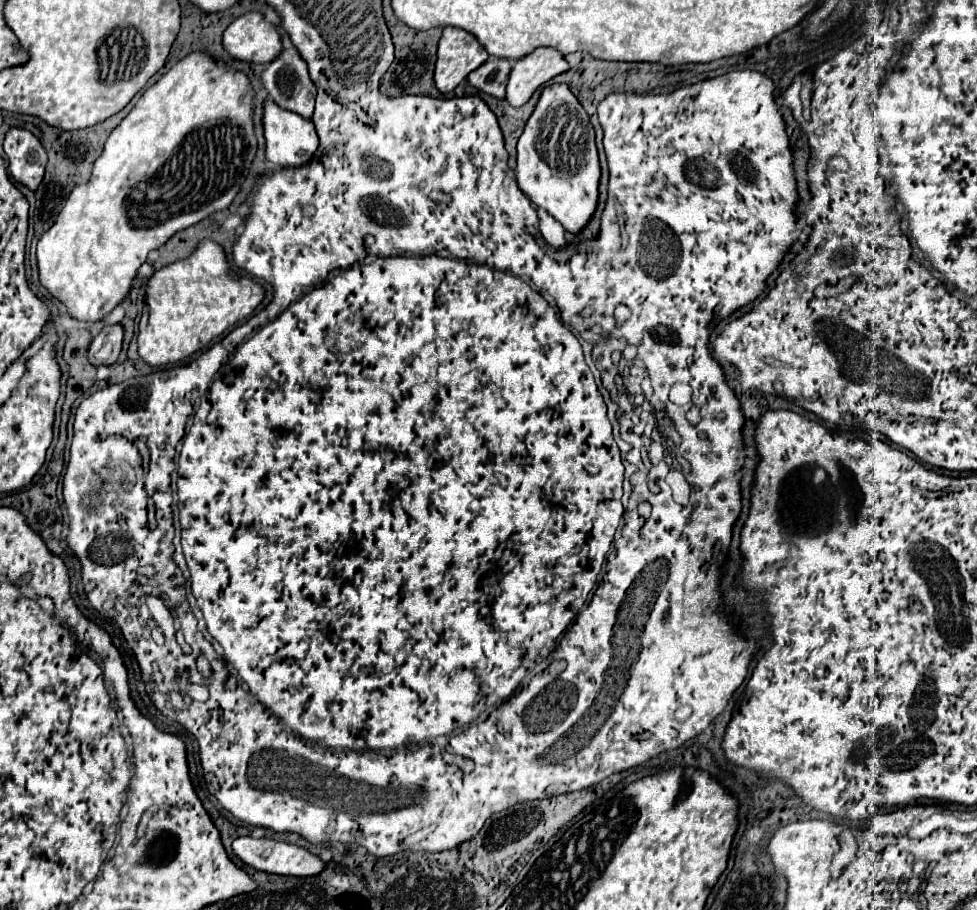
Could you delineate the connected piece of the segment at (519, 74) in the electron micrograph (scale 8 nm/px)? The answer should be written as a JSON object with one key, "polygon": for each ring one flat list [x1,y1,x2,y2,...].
{"polygon":[[550,47,534,49,526,57,514,61,506,85,506,101,514,107,524,105,540,85,544,85,558,73,564,73,566,69,568,63,564,61,560,51]]}

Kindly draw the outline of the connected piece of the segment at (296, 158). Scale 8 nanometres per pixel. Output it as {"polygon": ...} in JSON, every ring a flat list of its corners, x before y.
{"polygon":[[272,99,264,101,264,139,266,139,266,159,272,161,276,167,298,167,308,163,318,149,318,135,314,123,304,119,302,115,294,115,292,111,284,111,272,103]]}

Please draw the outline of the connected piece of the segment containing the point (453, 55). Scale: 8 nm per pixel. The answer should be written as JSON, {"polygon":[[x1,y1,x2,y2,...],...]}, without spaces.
{"polygon":[[444,27,438,41,438,59,434,81,440,93,450,93,470,71,488,59,486,49,464,29]]}

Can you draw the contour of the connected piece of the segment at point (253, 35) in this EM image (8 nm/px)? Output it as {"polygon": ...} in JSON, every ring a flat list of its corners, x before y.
{"polygon":[[246,13,234,19,222,35,230,57,250,63,270,63,282,51,276,25,266,23,262,13]]}

